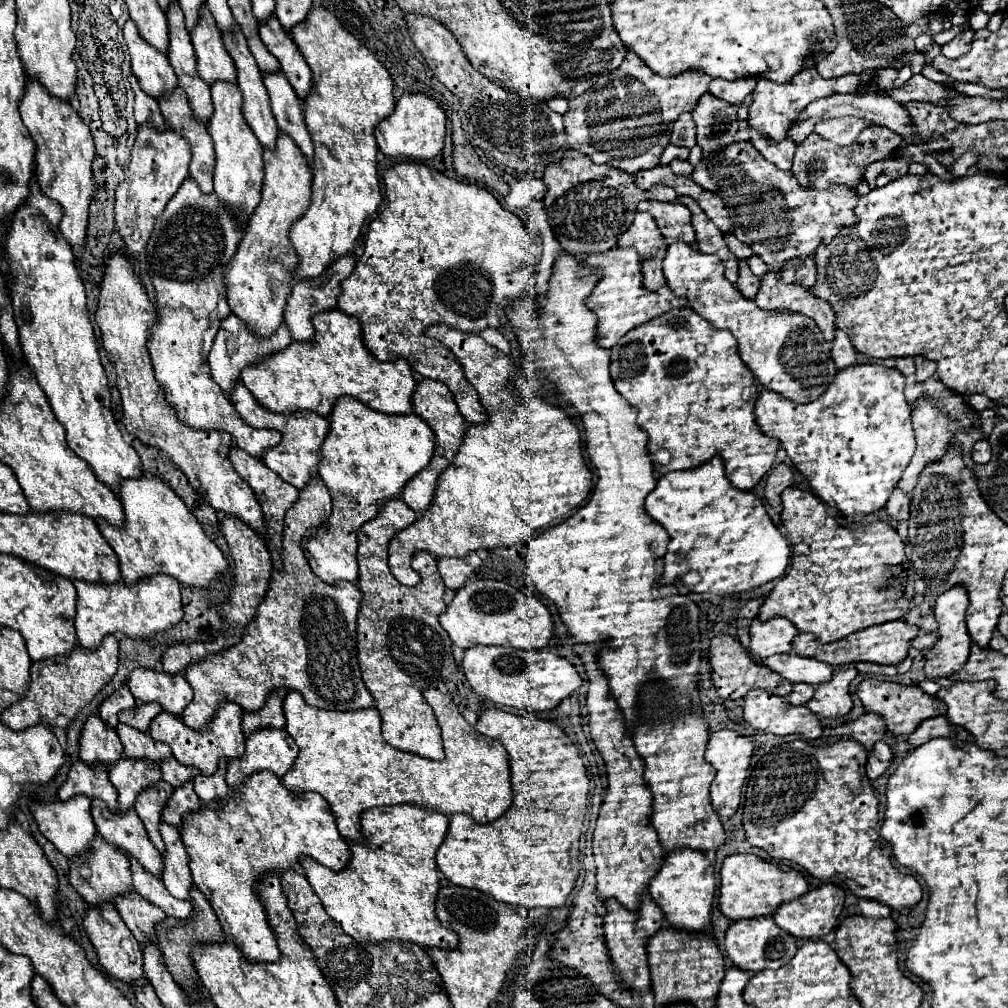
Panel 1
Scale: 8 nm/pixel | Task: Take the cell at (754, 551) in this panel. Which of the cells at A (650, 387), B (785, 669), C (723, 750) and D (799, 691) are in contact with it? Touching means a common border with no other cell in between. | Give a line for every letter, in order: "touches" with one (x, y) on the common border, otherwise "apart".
A: touches (723, 468)
B: apart
C: apart
D: apart

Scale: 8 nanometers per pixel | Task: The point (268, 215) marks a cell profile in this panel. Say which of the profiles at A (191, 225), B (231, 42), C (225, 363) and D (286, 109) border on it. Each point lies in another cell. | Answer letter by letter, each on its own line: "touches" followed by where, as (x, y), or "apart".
A: touches (226, 264)
B: touches (275, 143)
C: touches (252, 329)
D: touches (296, 144)

